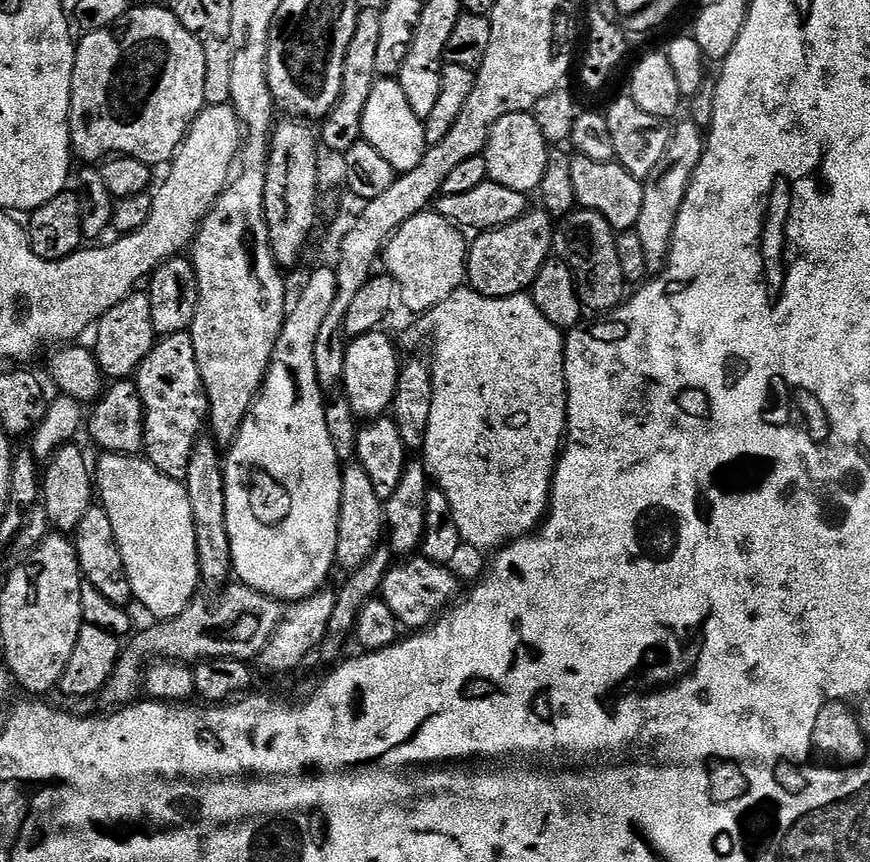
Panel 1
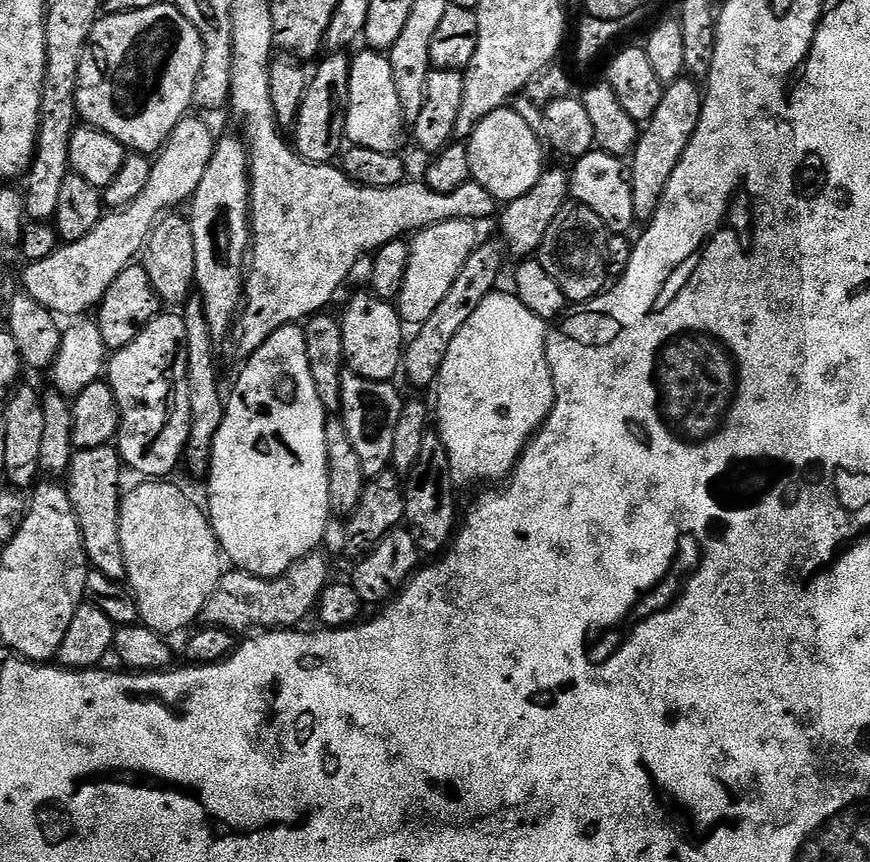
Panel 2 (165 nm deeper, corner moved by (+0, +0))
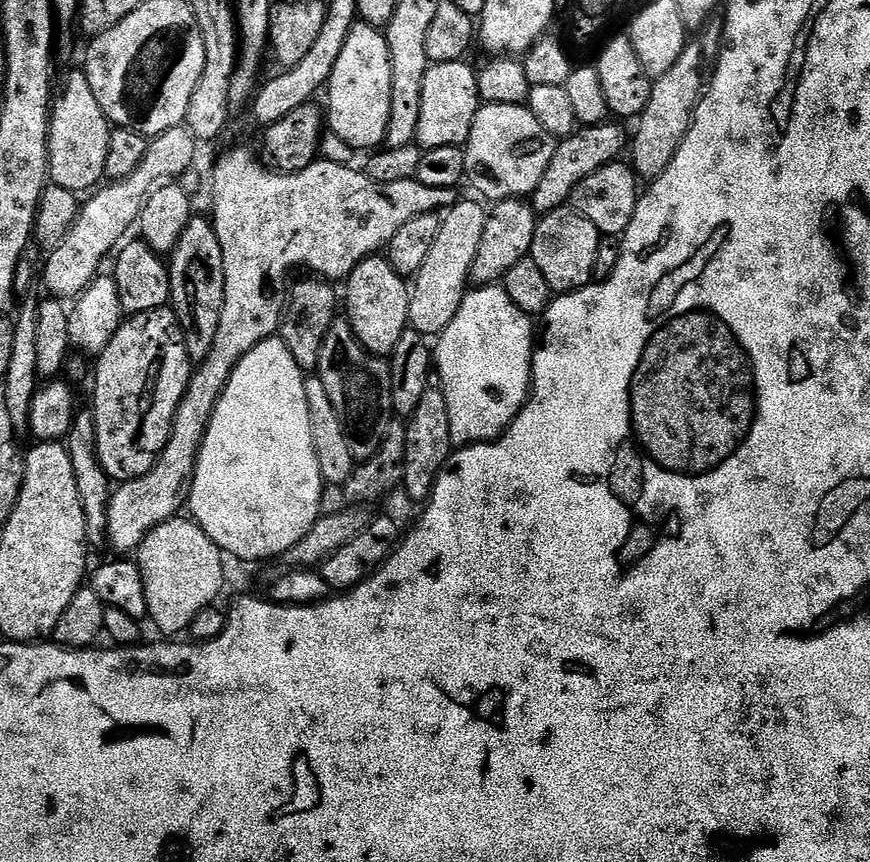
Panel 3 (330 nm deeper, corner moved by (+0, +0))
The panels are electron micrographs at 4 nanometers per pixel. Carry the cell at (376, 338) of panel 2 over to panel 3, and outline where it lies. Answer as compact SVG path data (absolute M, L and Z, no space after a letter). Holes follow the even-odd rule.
M377 254L358 262L343 288L342 304L348 307L346 319L354 330L357 342L374 356L391 357L394 346L398 346L398 338L402 338L402 334L410 328L409 281L397 274L394 266L390 266L387 255Z

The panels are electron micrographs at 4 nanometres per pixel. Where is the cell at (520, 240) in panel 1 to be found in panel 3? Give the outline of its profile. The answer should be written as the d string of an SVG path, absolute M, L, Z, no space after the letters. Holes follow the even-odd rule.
M616 122L590 124L577 127L571 136L563 137L554 150L554 158L550 158L550 166L546 166L546 174L542 174L542 182L533 190L530 197L532 208L537 214L553 212L565 207L571 201L572 192L582 182L582 178L590 178L594 170L602 170L602 166L615 164L625 155L629 143L629 133L624 133Z

